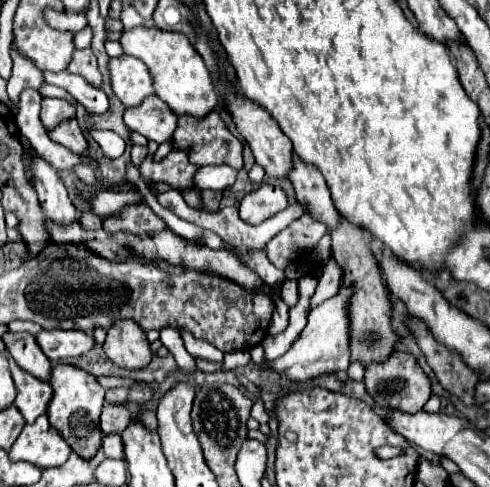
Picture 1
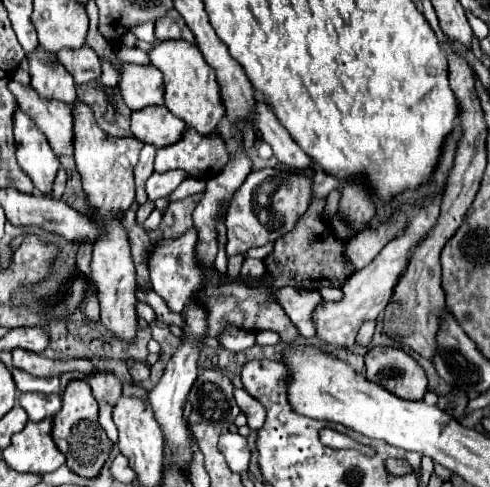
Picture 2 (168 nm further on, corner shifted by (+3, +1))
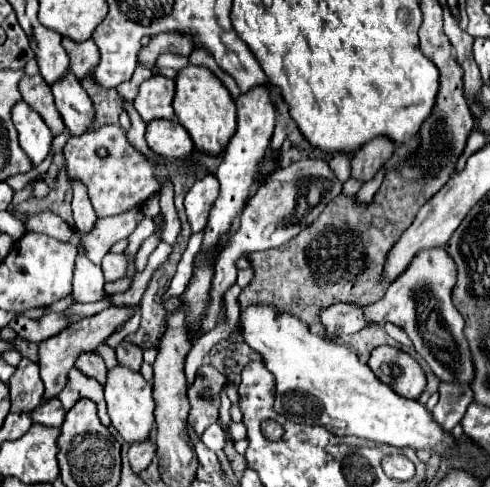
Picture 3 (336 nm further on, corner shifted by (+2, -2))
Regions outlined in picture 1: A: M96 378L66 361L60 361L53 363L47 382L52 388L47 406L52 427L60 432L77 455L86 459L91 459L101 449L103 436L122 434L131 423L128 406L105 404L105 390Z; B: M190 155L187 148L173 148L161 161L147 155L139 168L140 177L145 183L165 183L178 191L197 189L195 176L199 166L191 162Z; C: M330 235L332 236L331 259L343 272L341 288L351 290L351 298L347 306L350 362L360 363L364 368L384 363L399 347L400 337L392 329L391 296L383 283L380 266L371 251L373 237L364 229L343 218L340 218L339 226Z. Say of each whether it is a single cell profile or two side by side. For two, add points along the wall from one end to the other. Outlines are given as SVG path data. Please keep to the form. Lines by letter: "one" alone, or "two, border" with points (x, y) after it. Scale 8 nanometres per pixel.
A: two, border (105, 404), (99, 415), (100, 429), (103, 435)
B: one
C: one

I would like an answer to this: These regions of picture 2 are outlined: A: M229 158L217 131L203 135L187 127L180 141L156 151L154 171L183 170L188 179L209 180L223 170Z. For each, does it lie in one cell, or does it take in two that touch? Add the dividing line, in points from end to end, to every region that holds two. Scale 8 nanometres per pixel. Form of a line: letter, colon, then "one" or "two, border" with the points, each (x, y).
A: one

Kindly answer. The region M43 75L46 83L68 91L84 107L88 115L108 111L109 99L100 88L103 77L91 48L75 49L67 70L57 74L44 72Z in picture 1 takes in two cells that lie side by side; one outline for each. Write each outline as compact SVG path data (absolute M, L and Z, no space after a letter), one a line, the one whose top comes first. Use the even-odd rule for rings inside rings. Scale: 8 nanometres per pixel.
M91 48L75 49L67 71L73 73L73 75L80 75L92 87L100 88L102 85L103 77L100 74L96 57Z
M67 70L52 74L44 72L46 83L62 87L87 111L88 115L103 114L108 111L109 99L101 88L92 87L80 75L73 75Z

